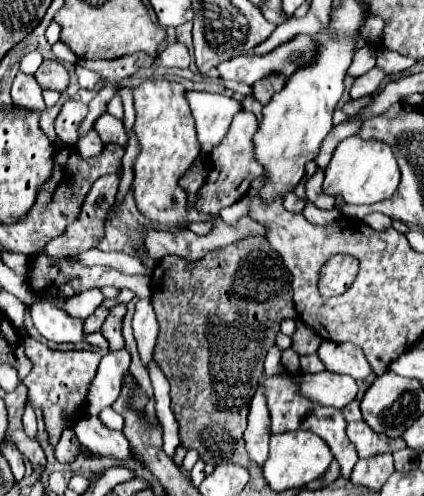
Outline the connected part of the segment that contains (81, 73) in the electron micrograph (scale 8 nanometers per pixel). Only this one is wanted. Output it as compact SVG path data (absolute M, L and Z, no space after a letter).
M76 67L76 75L78 75L78 83L82 89L88 89L92 91L96 85L102 83L102 77L90 69L84 69L84 67Z

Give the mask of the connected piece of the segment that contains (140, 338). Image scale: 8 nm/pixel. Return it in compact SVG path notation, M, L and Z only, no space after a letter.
M140 299L136 303L136 313L134 313L134 337L138 343L138 353L140 361L144 367L152 363L152 349L156 345L156 335L158 335L158 323L156 323L156 313L150 305L150 299Z

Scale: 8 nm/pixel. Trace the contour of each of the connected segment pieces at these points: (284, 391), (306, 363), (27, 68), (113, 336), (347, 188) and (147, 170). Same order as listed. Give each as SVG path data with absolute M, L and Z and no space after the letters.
M290 373L264 377L262 387L266 387L266 403L268 403L268 409L270 409L272 433L286 433L286 431L298 431L298 429L316 433L318 437L322 437L328 443L328 447L332 449L336 461L340 463L342 477L348 479L354 465L356 465L356 461L358 461L358 453L356 453L356 447L350 443L350 439L346 435L346 419L344 419L342 411L334 409L334 407L316 405L308 397L300 397L298 383L294 381L294 375L290 375Z
M316 353L306 355L306 357L300 357L300 363L302 363L302 371L304 371L304 373L320 373L320 371L326 369L326 367L322 365L322 359L320 359Z
M38 51L26 54L20 61L20 71L25 74L34 74L43 61L42 55Z
M118 303L108 311L108 317L102 325L102 335L108 339L110 349L122 349L124 347L124 337L122 337L122 317L126 313L126 305Z
M362 137L344 139L326 169L324 191L328 195L342 195L350 205L372 205L394 195L400 183L400 169L392 149L382 141L366 141Z
M148 79L138 85L134 89L134 109L134 129L142 147L142 153L134 163L132 187L136 193L136 205L154 227L170 229L176 227L176 223L182 223L188 213L186 191L178 185L178 179L200 155L194 117L184 99L182 85L168 79Z

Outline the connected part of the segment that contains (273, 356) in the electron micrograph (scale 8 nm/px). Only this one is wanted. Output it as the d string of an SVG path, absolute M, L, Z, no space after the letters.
M274 345L274 349L270 349L270 353L266 355L266 363L264 363L264 369L266 369L266 375L274 375L278 371L282 371L281 355L283 350L277 345Z

